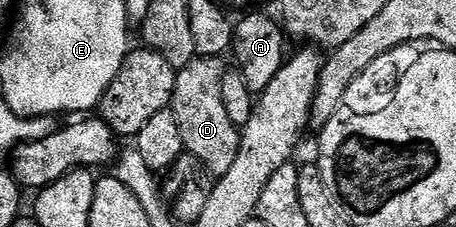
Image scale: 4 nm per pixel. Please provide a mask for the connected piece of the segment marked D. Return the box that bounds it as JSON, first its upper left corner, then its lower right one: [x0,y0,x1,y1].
[171,57,241,176]

